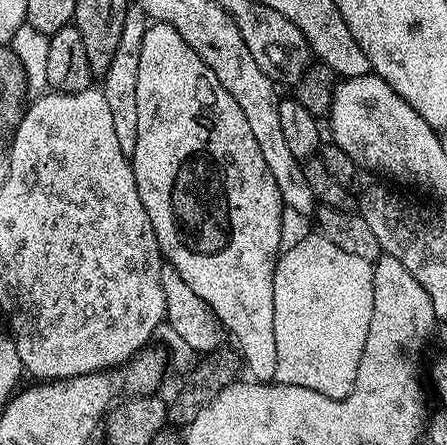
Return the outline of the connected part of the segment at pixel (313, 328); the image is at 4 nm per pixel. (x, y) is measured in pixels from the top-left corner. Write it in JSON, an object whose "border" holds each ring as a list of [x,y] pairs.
{"border":[[[309,233],[304,240],[291,244],[277,258],[274,269],[274,346],[278,349],[275,382],[300,385],[302,389],[312,389],[331,399],[345,399],[356,387],[358,365],[373,313],[371,263],[338,249],[334,241],[319,233]]]}

